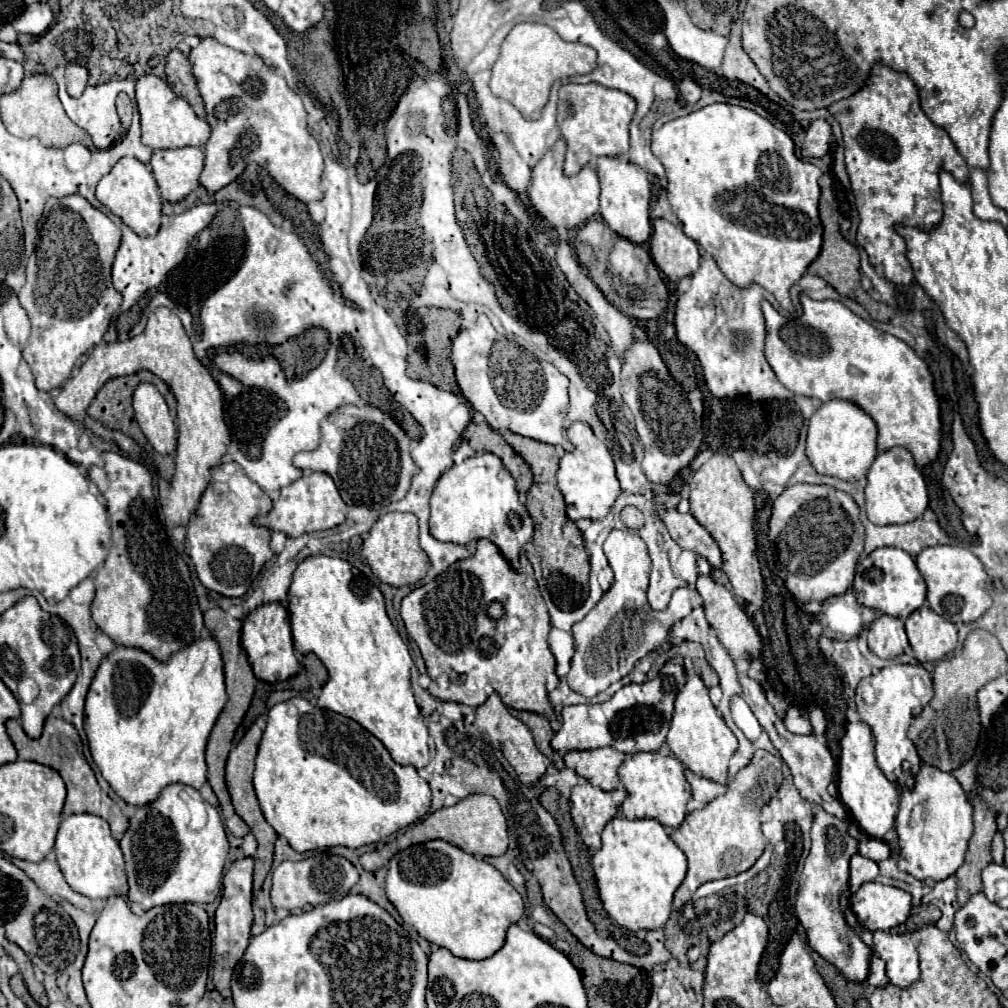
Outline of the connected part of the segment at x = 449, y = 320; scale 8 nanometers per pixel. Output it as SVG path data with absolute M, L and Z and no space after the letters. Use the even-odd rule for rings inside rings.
M430 307L430 309L422 309L422 323L424 323L424 343L426 343L426 361L428 361L428 367L432 371L432 383L444 391L452 391L452 393L458 393L458 383L456 383L456 377L454 377L454 367L450 363L450 345L452 345L452 339L458 335L460 331L460 315L450 311L450 309L436 309L436 307Z

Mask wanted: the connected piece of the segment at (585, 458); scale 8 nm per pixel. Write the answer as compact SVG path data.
M574 423L568 429L568 441L574 445L574 451L564 453L564 457L560 459L560 469L558 469L558 489L562 491L562 495L566 499L566 515L572 521L580 521L580 519L604 519L608 515L608 511L612 509L616 497L620 495L620 483L618 483L616 473L614 473L614 461L612 461L608 449L606 449L606 445L584 423Z

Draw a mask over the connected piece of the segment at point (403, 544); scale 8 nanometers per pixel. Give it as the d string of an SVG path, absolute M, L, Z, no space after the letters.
M386 513L382 515L362 545L362 557L368 561L372 573L392 587L414 585L428 573L428 555L418 545L418 519L412 513Z

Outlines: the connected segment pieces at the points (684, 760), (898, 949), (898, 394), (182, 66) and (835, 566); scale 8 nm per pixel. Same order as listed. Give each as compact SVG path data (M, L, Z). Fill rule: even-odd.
M690 675L686 685L682 687L682 691L676 697L674 719L670 723L666 743L672 751L672 755L676 759L680 759L680 763L684 767L688 767L692 773L696 773L704 779L716 781L720 785L726 785L728 761L734 755L738 741L736 741L734 733L728 729L728 725L724 723L722 715L718 715L716 707L712 705L712 701L708 697L706 685L702 683L702 679L698 675Z
M874 931L874 953L886 963L886 977L898 987L910 987L920 977L918 951L910 935Z
M800 293L800 303L802 315L798 319L786 319L768 301L762 303L762 313L766 319L764 353L778 381L802 397L816 397L822 403L830 399L844 399L858 405L874 419L878 427L878 451L904 447L912 453L918 467L932 463L940 451L940 409L928 365L902 339L878 331L874 325L854 315L840 301L816 301L806 293Z
M174 49L168 55L168 61L166 61L166 77L168 77L168 83L174 89L174 93L180 95L182 99L186 99L190 103L190 107L194 109L194 113L200 119L206 119L204 103L202 103L202 97L198 93L196 79L192 75L192 65L190 65L188 57L184 53L180 53L178 49Z
M798 483L784 489L782 495L774 501L768 537L774 537L778 547L778 559L782 565L780 579L800 605L808 601L822 603L832 595L842 595L852 585L854 569L864 549L864 527L860 523L858 505L848 493L842 493L828 485L806 485L806 483Z

